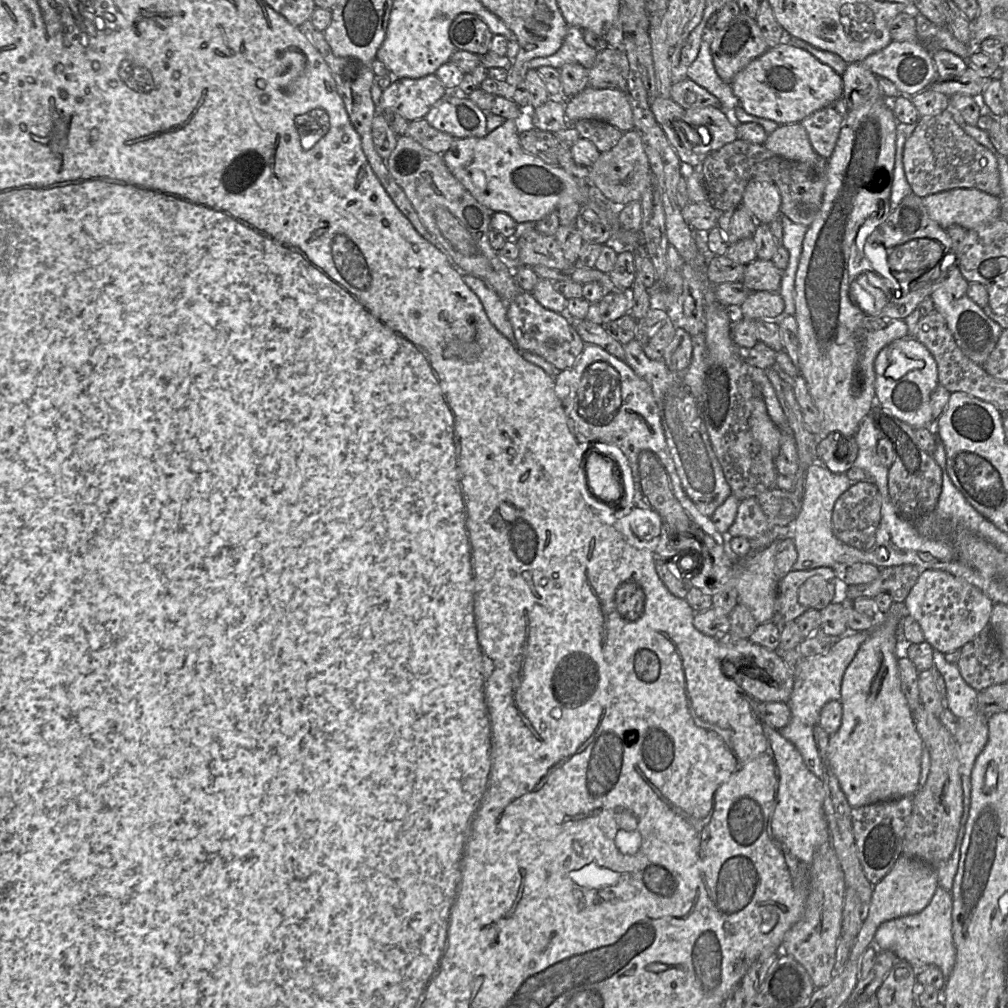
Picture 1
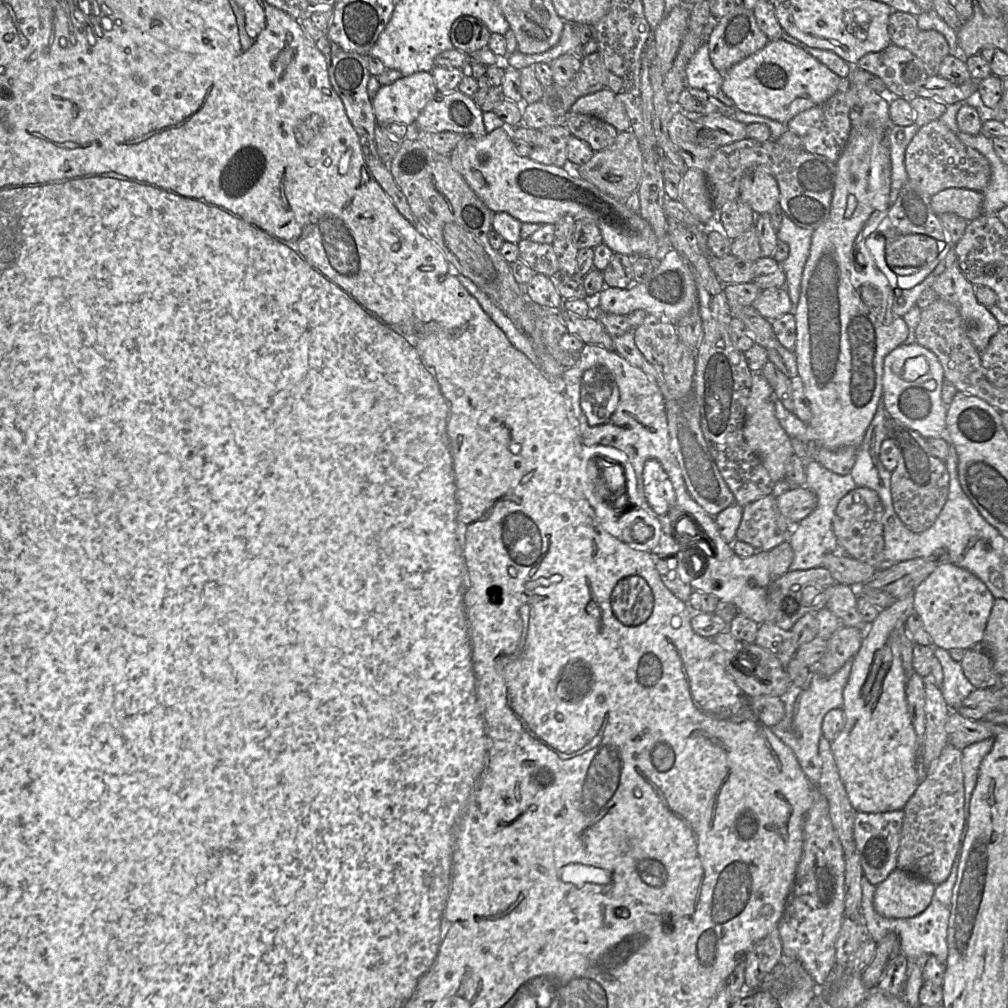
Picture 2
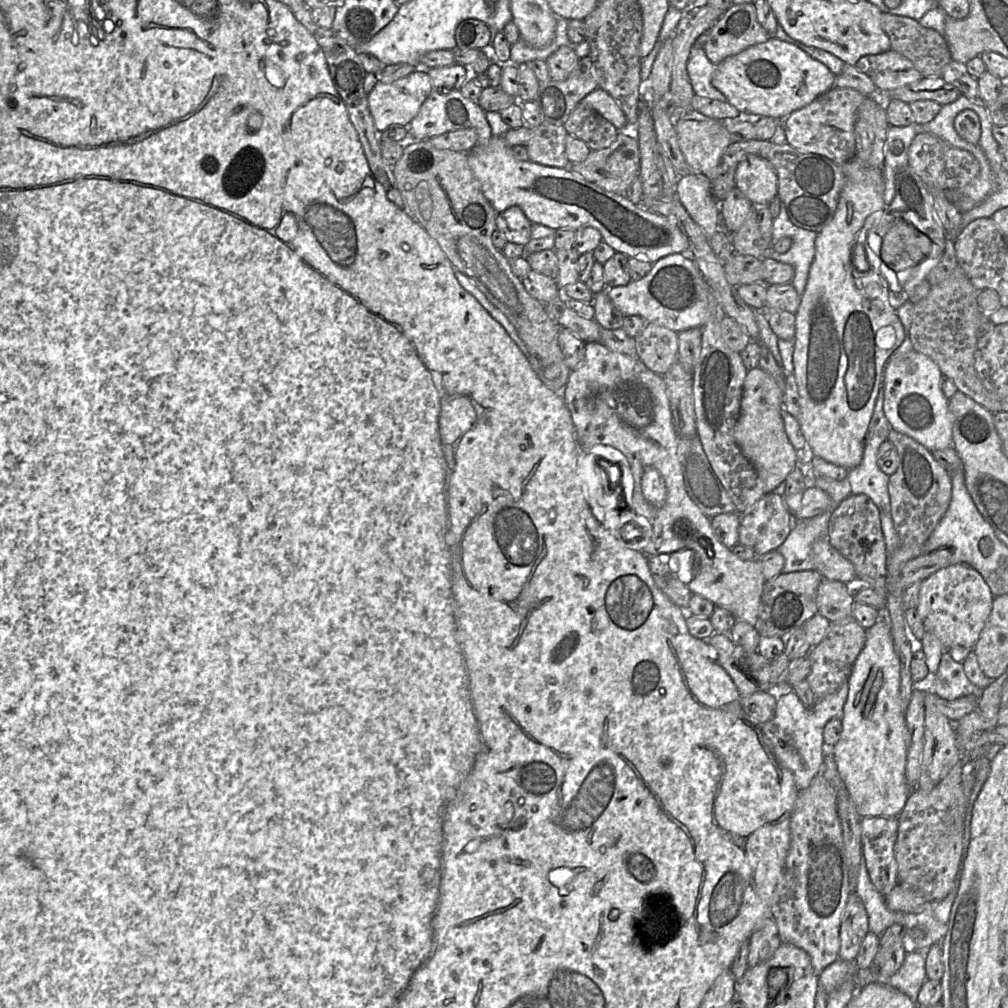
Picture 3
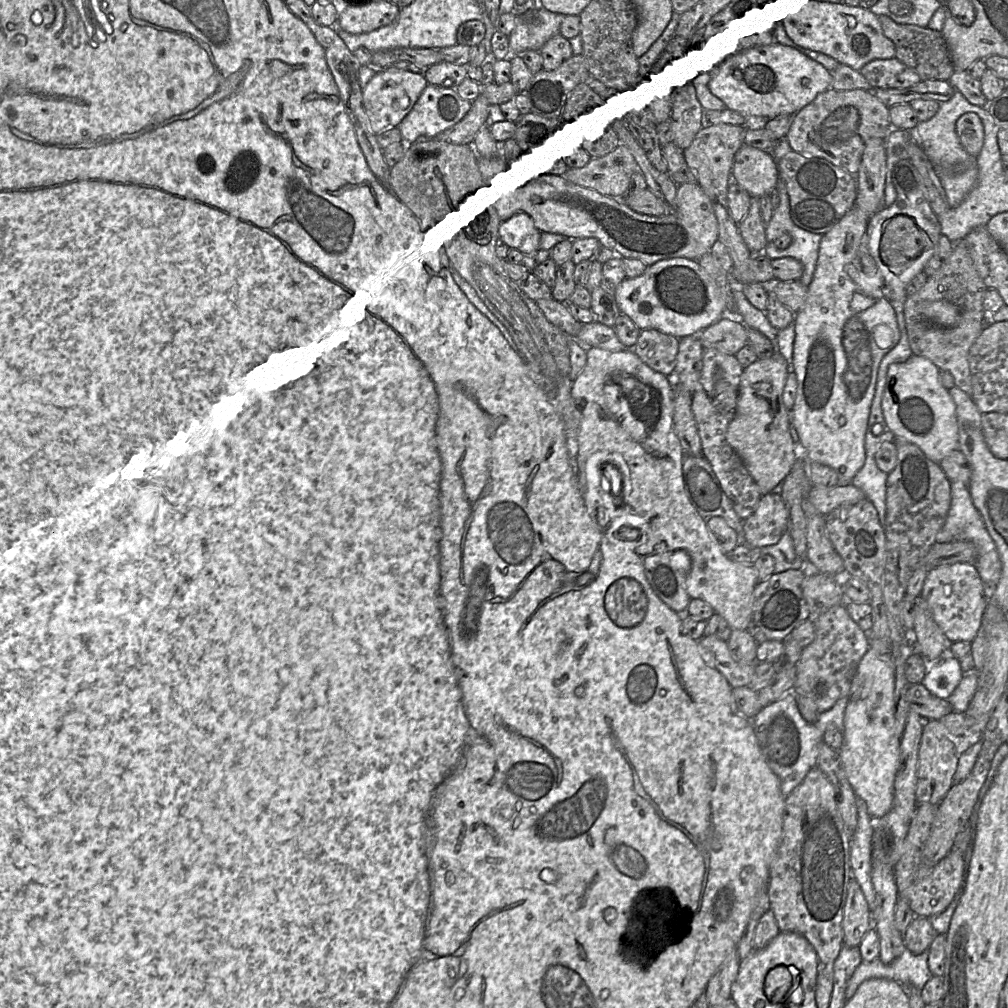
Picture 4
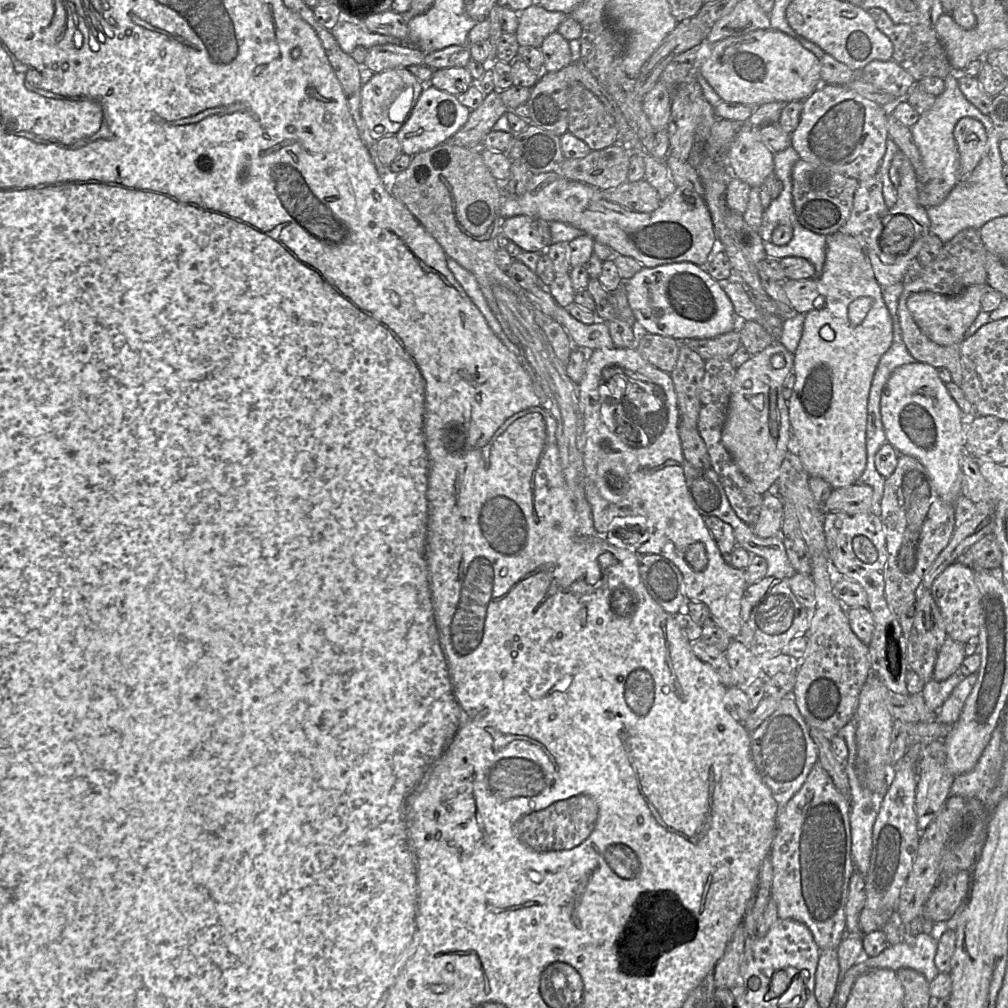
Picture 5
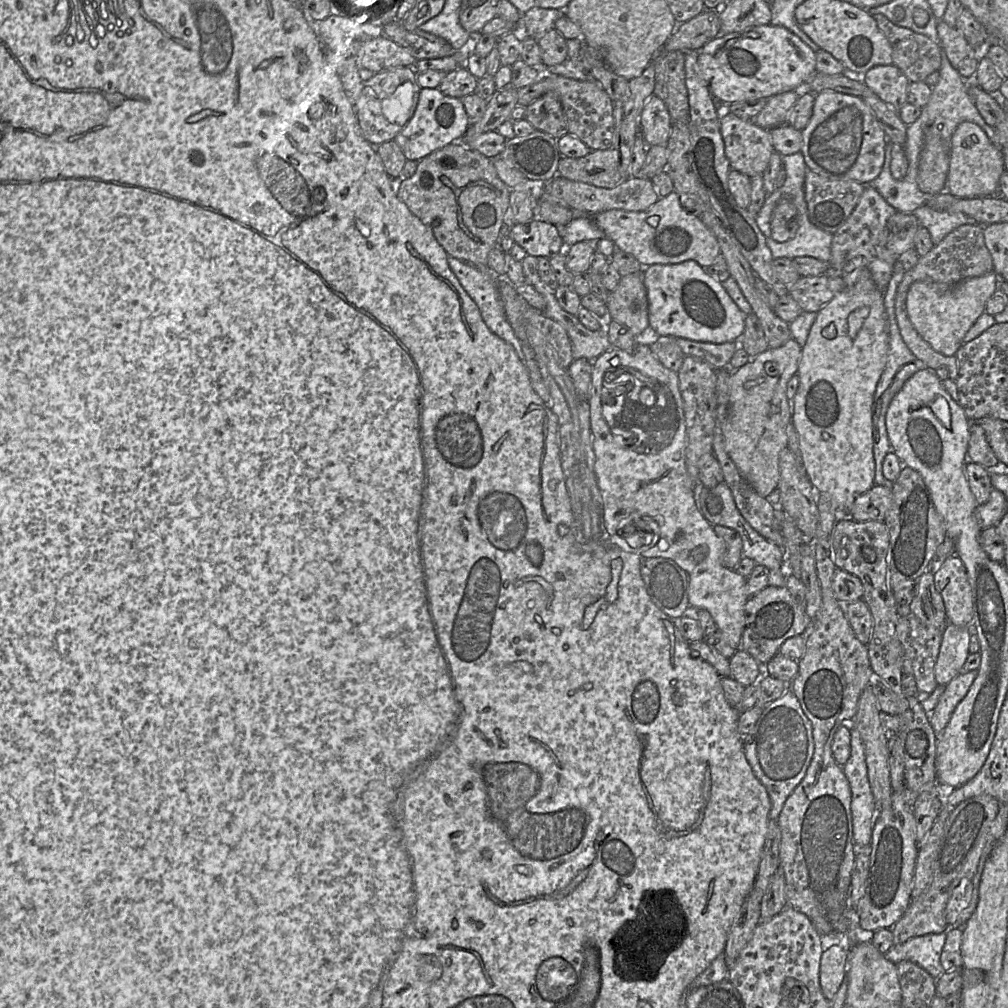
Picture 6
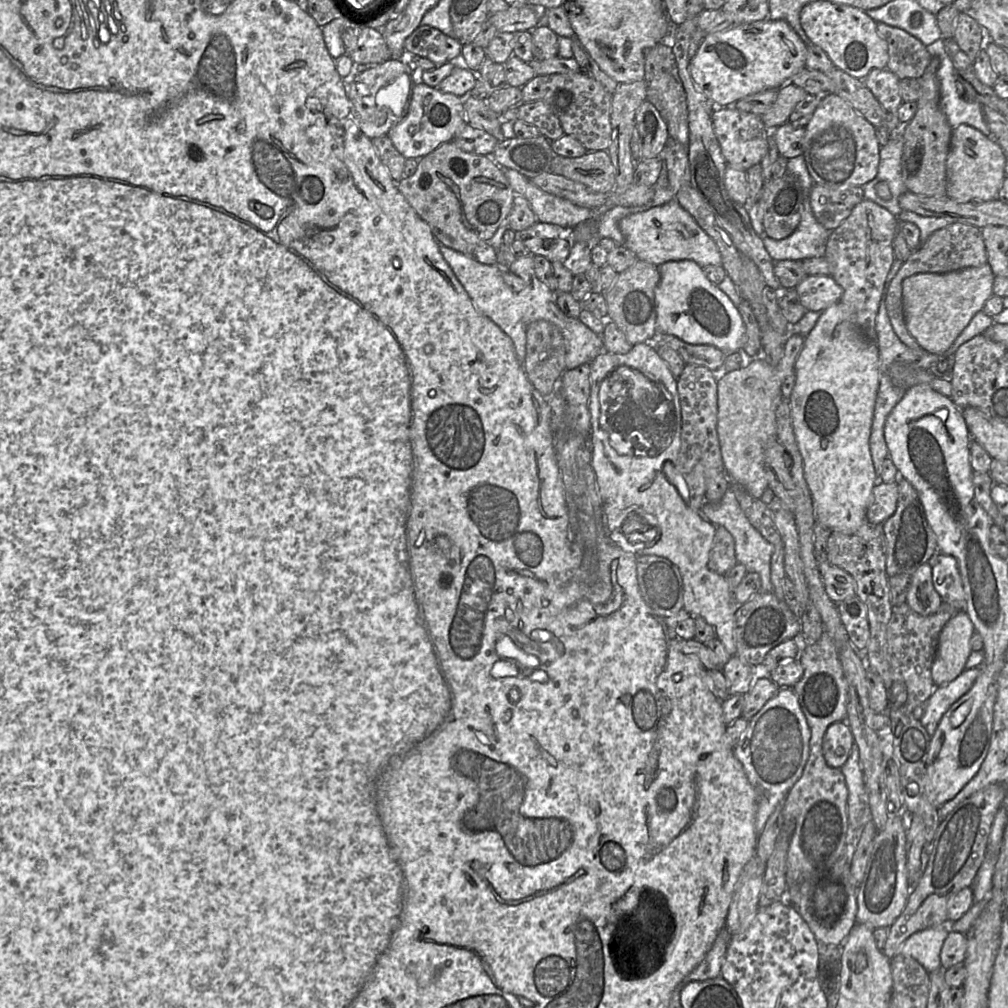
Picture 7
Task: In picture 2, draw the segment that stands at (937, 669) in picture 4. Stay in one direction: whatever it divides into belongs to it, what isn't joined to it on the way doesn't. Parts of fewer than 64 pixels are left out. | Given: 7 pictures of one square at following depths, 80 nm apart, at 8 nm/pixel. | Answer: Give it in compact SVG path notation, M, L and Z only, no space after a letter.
M934 647L933 653L943 671L943 683L940 691L947 706L952 711L957 711L963 700L976 688L964 675L960 662L953 660L947 650Z

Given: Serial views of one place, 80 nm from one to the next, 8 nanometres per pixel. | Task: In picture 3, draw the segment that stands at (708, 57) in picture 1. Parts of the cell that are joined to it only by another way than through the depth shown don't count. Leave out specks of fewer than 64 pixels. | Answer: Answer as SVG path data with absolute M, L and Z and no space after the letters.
M693 48L687 63L687 71L696 95L727 102L728 99L712 85L716 69L703 48Z

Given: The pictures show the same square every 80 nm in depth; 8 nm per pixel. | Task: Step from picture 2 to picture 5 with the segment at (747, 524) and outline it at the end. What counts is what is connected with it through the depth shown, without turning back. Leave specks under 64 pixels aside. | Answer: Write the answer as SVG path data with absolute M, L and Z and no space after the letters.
M765 493L762 497L758 520L750 527L753 533L760 538L778 536L784 519L782 500L779 496L769 493Z

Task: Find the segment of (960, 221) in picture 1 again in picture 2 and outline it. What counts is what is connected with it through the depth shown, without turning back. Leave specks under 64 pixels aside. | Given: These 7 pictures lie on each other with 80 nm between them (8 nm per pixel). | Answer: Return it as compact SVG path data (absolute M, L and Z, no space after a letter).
M948 188L930 199L935 214L954 213L968 222L983 214L982 204L982 192L965 188Z

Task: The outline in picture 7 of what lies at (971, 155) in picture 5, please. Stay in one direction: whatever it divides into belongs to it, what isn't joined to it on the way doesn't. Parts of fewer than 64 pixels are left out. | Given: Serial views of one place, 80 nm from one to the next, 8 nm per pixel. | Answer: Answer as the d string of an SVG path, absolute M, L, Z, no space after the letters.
M960 124L953 129L950 150L946 160L946 195L960 202L986 202L998 199L1005 173L1006 154L996 139L984 135L979 129Z

